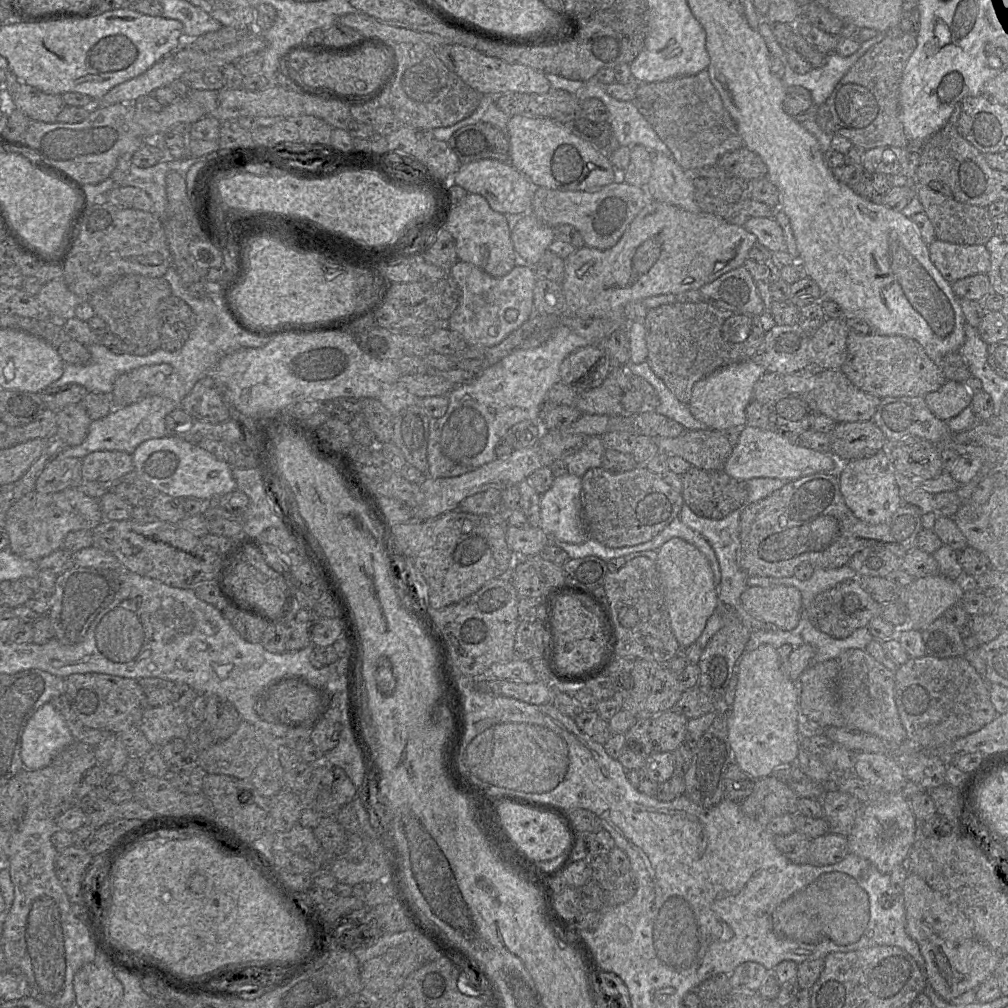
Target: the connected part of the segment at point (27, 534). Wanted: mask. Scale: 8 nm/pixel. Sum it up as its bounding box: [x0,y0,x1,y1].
[3,487,103,562]

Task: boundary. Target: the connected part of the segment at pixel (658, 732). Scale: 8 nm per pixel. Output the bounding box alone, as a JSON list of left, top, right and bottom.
[649,709,688,752]

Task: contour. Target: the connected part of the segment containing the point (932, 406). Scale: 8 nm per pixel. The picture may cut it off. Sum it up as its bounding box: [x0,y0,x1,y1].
[924,380,973,421]

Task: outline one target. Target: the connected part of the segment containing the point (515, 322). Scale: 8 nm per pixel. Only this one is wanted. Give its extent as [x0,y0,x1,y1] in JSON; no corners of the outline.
[448,261,534,346]

